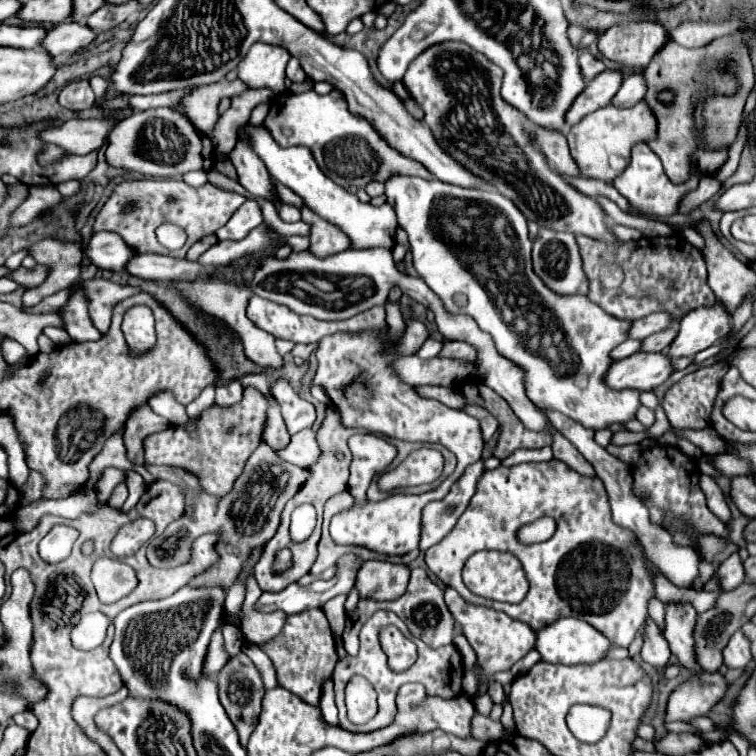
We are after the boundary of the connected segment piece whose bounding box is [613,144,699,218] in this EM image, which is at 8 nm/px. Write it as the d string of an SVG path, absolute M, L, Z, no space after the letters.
M637 144L633 146L631 152L631 162L625 168L625 172L621 176L617 176L613 180L613 186L619 190L619 194L623 194L641 214L651 216L651 218L665 218L665 216L673 216L677 214L677 204L681 202L681 198L685 196L685 192L691 192L697 188L699 178L689 178L683 184L673 184L665 172L659 156L647 146L647 144Z

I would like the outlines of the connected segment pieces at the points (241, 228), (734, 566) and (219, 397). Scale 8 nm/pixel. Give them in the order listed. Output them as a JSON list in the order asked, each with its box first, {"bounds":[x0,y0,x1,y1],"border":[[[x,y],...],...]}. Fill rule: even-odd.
[{"bounds":[215,198,263,240],"border":[[[247,198],[243,206],[233,214],[233,218],[215,234],[219,240],[241,240],[261,222],[263,222],[263,214],[259,204],[253,198]]]},{"bounds":[719,554,745,590],"border":[[[731,554],[719,568],[719,580],[723,590],[735,590],[739,584],[745,582],[745,568],[739,554]]]},{"bounds":[215,381,243,406],"border":[[[238,381],[232,382],[231,386],[219,387],[216,385],[215,388],[215,404],[217,406],[233,406],[243,396],[243,386]]]}]

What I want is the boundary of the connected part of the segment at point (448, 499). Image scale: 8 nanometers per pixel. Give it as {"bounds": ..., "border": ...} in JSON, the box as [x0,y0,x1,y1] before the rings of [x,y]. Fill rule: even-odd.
{"bounds":[419,460,485,550],"border":[[[483,460],[475,462],[455,482],[453,490],[445,496],[445,500],[431,502],[429,506],[425,506],[423,530],[421,530],[423,534],[421,534],[421,542],[419,542],[421,550],[427,550],[427,548],[439,544],[453,530],[457,518],[465,512],[473,494],[477,492],[477,482],[483,476],[483,472],[485,472]]]}

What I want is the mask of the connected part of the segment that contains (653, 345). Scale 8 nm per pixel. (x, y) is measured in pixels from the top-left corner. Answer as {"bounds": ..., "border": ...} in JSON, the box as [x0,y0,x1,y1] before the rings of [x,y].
{"bounds":[643,326,679,352],"border":[[[671,326],[669,330],[663,330],[663,332],[657,332],[649,338],[645,338],[643,340],[643,352],[663,352],[663,350],[667,350],[673,344],[673,340],[677,338],[677,332],[679,332],[677,326]]]}

